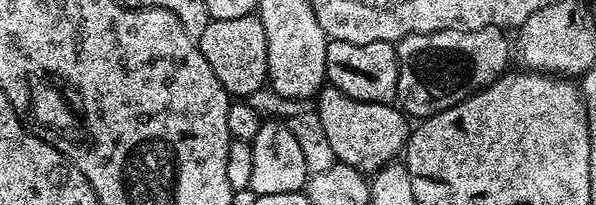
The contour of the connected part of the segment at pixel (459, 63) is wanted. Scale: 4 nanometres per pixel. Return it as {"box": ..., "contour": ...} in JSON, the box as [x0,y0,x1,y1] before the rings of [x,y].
{"box":[395,25,510,119],"contour":[[[487,25],[481,29],[411,33],[395,42],[398,59],[396,101],[399,108],[412,119],[432,117],[462,103],[487,85],[493,85],[509,68],[510,41],[504,38],[504,33],[503,28]]]}

